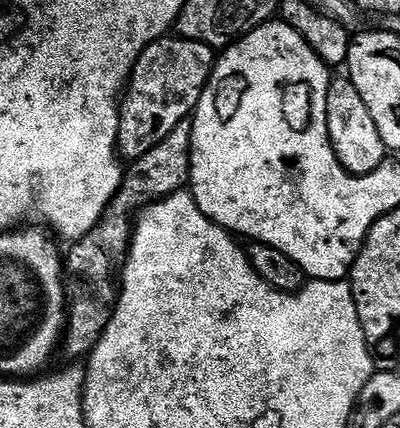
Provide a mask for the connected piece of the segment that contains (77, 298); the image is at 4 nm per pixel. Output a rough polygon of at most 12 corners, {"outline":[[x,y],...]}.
{"outline":[[192,121],[127,165],[62,260],[62,352],[96,349],[134,217],[188,184]]}

